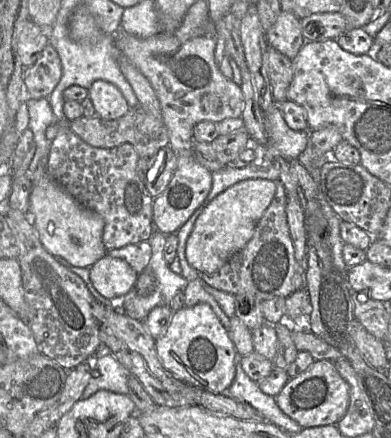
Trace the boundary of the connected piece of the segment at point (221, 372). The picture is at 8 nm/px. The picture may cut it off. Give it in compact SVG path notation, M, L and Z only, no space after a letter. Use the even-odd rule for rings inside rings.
M207 303L175 311L167 330L156 339L157 354L177 379L214 394L226 394L236 374L236 349L228 331Z

